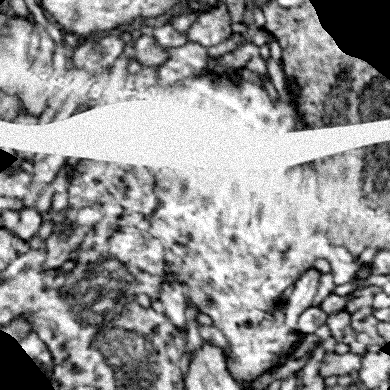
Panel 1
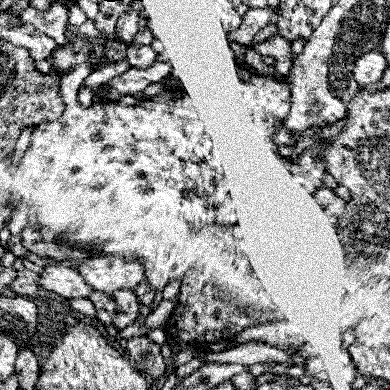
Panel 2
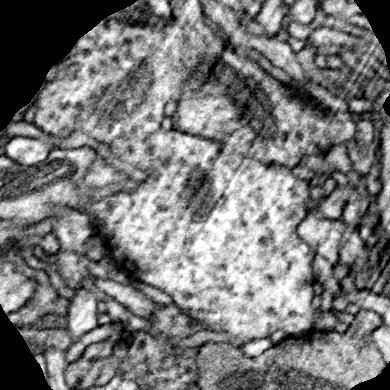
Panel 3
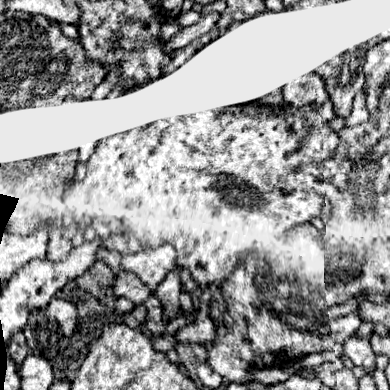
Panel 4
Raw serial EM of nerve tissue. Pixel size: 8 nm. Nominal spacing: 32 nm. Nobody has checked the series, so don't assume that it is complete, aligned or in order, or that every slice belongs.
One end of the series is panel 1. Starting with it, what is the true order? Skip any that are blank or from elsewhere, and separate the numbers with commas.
1, 2, 3, 4

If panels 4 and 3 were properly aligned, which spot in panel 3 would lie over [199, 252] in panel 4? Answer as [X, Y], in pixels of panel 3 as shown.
[285, 201]

